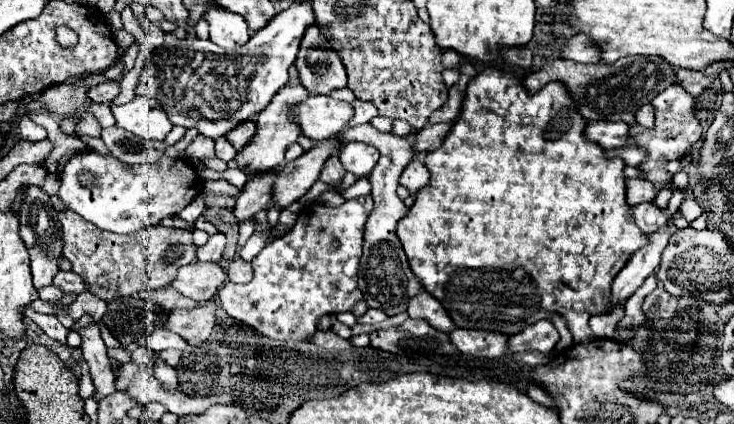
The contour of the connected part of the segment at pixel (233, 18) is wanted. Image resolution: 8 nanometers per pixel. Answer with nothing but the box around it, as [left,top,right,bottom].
[207,6,249,54]

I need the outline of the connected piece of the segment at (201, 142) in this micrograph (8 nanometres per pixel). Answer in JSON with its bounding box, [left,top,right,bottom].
[187,136,215,160]

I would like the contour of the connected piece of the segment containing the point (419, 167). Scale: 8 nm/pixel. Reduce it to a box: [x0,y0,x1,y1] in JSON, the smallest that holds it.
[399,158,431,192]

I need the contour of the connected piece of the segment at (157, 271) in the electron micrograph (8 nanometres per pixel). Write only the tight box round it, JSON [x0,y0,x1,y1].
[59,210,197,302]

